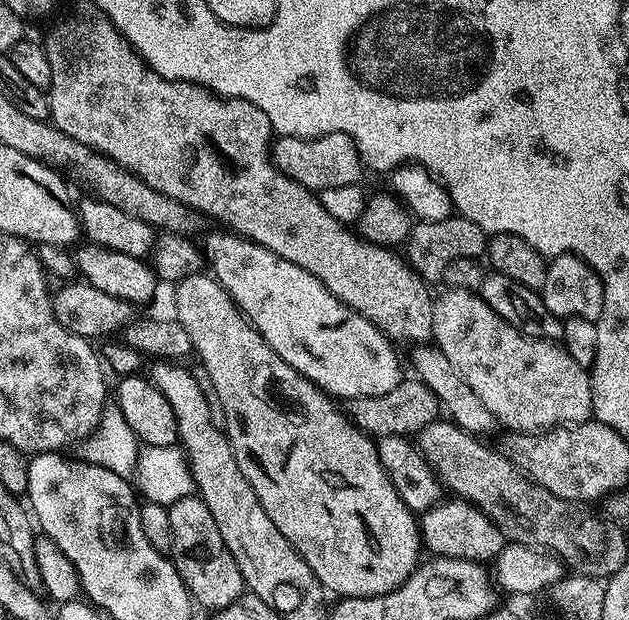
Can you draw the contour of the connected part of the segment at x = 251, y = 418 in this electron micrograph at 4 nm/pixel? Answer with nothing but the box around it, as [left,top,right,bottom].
[174,272,421,599]

